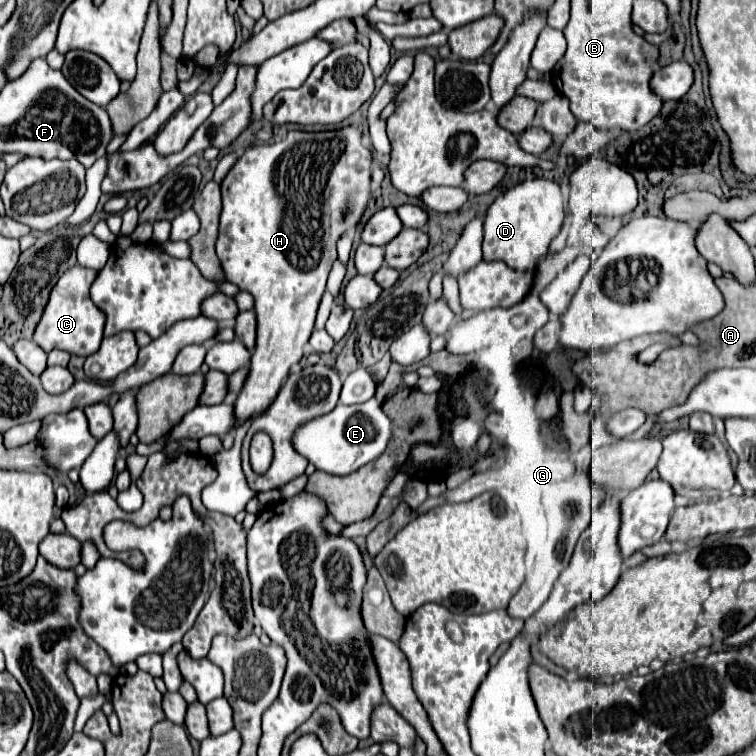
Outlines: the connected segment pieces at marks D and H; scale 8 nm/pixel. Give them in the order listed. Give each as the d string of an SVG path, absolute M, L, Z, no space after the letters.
M543 178L521 182L499 196L487 210L485 238L483 238L483 260L501 260L509 268L519 272L533 272L537 262L547 254L553 236L563 226L563 196L559 184Z
M353 124L325 132L293 130L281 142L247 148L221 182L223 210L215 250L227 280L255 298L257 314L257 348L251 356L247 382L235 402L239 420L259 416L267 410L283 378L287 378L291 364L303 358L303 348L313 334L327 276L337 260L337 240L361 222L371 200L371 150L363 146L361 138L361 130Z

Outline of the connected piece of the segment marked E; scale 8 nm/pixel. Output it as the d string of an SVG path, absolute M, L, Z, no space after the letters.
M371 398L363 404L337 406L333 412L305 422L293 435L293 447L311 464L315 464L317 470L345 476L377 460L377 456L381 456L387 450L391 438L393 422L389 420L389 416L385 416L381 404L375 398Z

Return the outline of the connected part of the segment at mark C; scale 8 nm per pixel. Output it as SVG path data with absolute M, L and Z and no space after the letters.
M73 266L59 278L45 306L45 314L33 334L33 340L45 352L59 348L59 350L65 350L77 356L91 356L99 350L101 340L103 340L105 314L93 304L89 296L89 288L95 278L97 278L97 270L91 270L85 266Z

